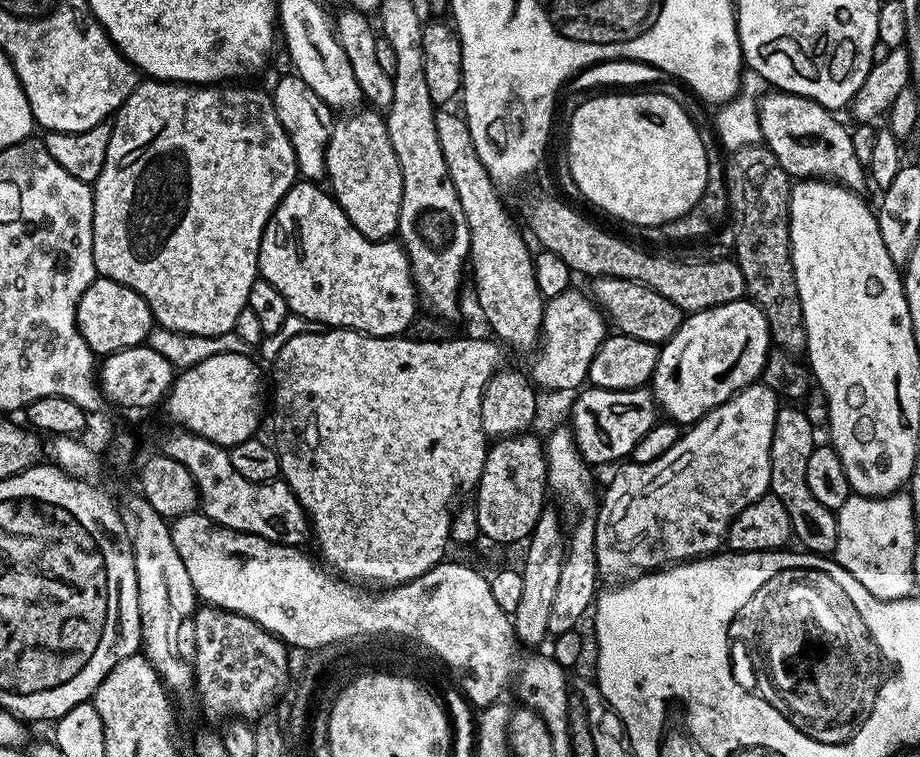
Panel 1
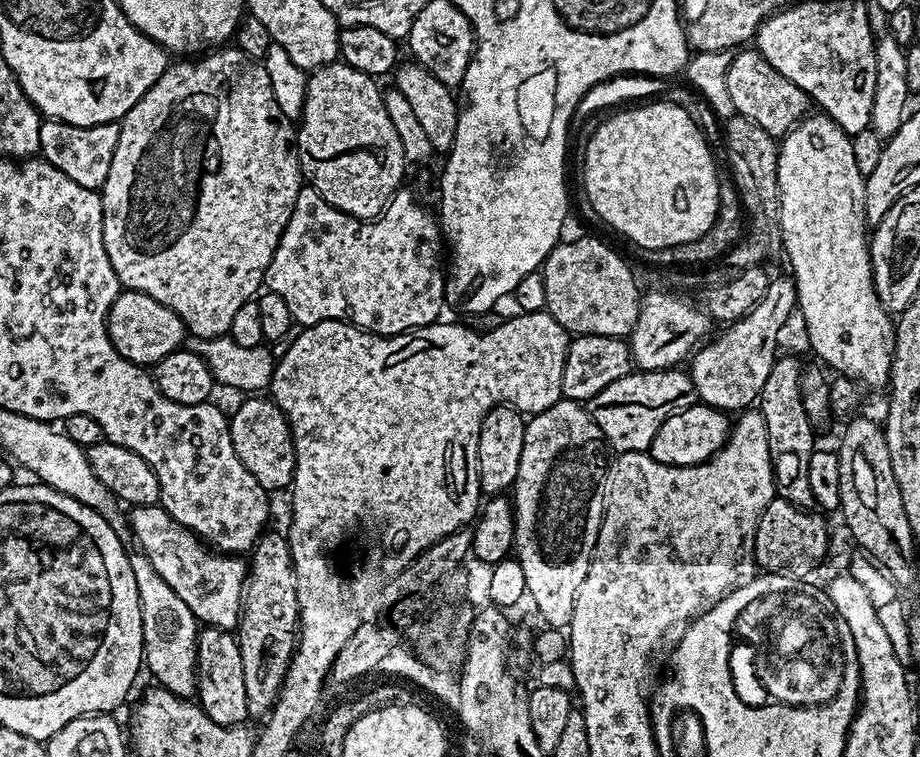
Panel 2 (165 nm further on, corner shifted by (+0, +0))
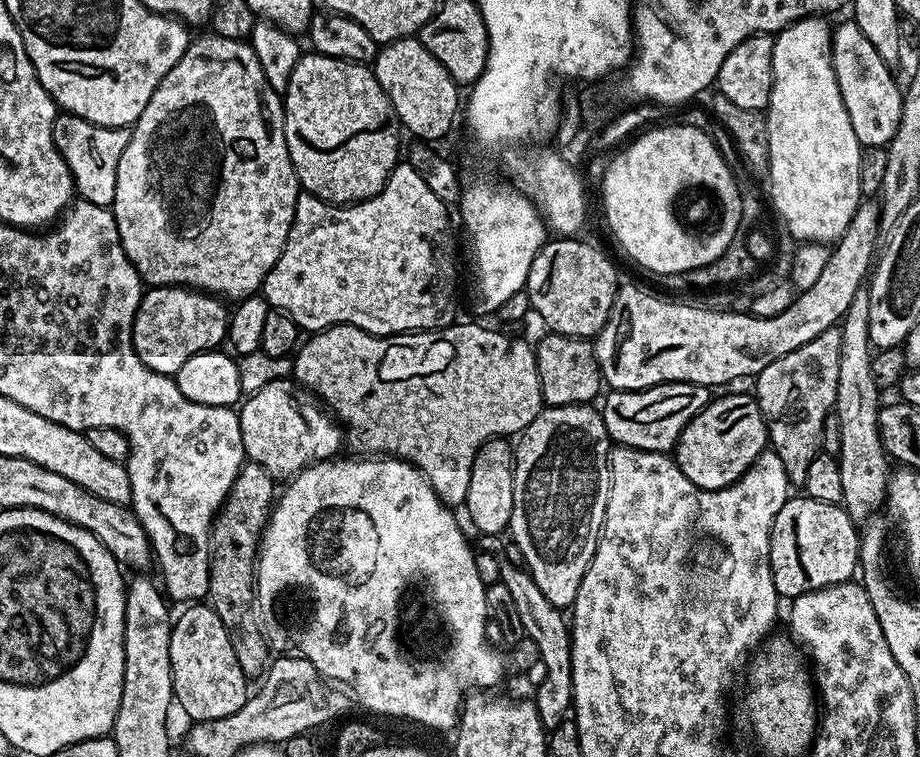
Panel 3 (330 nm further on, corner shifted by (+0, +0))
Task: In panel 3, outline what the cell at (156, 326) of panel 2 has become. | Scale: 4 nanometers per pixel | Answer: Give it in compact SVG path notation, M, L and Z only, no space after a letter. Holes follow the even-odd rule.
M187 286L149 287L141 295L132 327L132 345L138 358L150 370L175 377L186 358L225 343L230 312L224 304L215 295Z

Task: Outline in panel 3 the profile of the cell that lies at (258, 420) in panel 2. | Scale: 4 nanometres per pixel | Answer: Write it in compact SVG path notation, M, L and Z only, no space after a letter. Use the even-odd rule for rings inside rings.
M285 378L274 382L266 382L266 386L262 386L262 390L251 393L239 405L238 415L245 457L251 463L262 466L262 470L266 470L272 476L273 481L287 481L289 478L297 476L302 469L309 468L312 464L322 460L333 459L340 452L338 450L340 440L342 444L341 425L329 415L325 405L321 403L316 393L305 388L295 379Z

